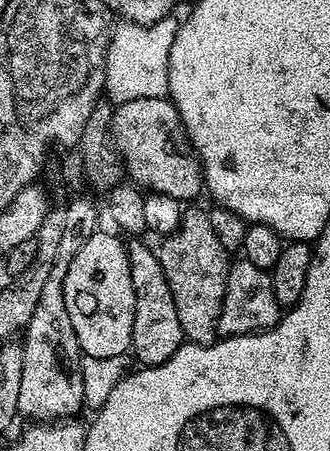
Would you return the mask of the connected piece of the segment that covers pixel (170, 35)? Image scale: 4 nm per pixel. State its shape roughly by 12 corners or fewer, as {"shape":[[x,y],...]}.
{"shape":[[180,20],[116,22],[103,86],[112,104],[164,97]]}

